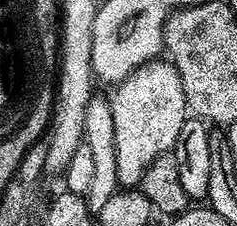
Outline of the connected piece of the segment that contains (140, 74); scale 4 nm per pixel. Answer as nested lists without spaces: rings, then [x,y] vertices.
[[[156,60],[138,66],[114,90],[109,105],[113,116],[117,176],[120,187],[135,188],[155,160],[174,151],[181,124],[185,124],[189,117],[187,101],[181,88],[181,76],[170,60]]]

